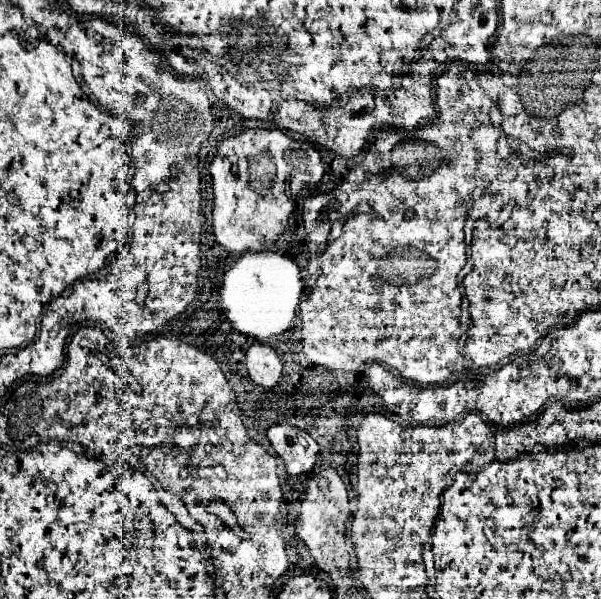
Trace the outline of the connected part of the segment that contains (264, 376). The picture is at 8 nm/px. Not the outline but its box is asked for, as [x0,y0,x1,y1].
[246,344,282,390]

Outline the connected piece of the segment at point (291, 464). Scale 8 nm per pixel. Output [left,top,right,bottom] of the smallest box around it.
[268,424,318,476]

